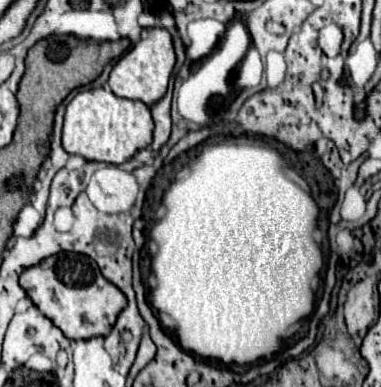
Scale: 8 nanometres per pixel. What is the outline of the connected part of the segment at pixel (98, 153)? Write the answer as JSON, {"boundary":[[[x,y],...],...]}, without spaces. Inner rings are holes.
{"boundary":[[[91,88],[75,94],[75,98],[67,104],[65,122],[63,122],[63,150],[69,154],[79,154],[85,160],[95,160],[95,162],[123,164],[137,150],[147,148],[151,140],[153,140],[153,118],[149,108],[143,102],[119,98],[109,88]]]}

